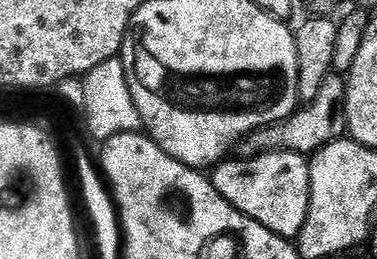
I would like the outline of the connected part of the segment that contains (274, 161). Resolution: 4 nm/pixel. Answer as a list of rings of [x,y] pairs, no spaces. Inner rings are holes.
[[[278,151],[247,157],[244,161],[224,159],[214,166],[210,179],[216,191],[237,211],[261,223],[278,237],[298,238],[309,211],[309,161],[304,154]]]

